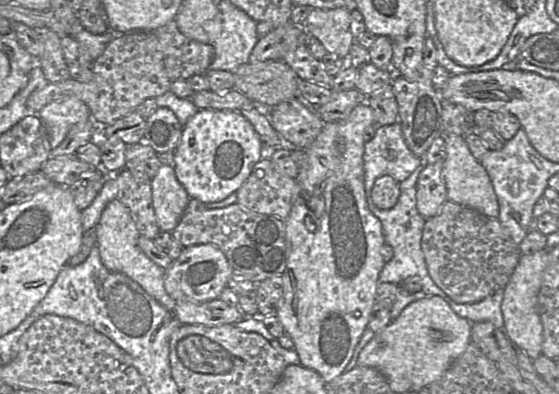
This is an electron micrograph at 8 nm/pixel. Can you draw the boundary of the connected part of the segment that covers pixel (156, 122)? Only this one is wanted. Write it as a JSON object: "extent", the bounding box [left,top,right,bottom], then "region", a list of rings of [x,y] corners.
{"extent":[144,107,183,153],"region":[[[158,107],[147,119],[144,140],[156,153],[174,151],[182,130],[183,126],[172,110]]]}

